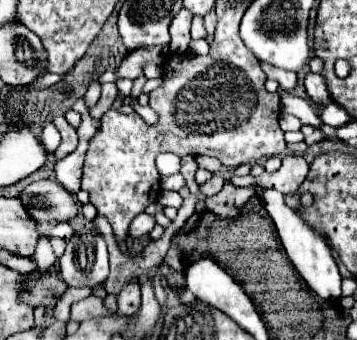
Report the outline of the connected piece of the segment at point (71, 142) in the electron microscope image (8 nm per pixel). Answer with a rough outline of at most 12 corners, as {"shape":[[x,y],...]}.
{"shape":[[64,116],[54,118],[62,134],[62,142],[56,148],[56,160],[66,158],[78,146],[76,130]]}

